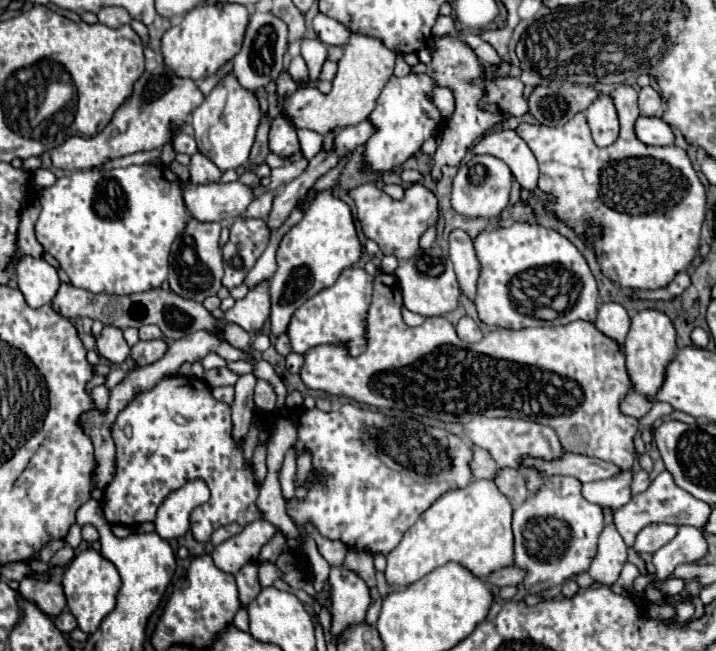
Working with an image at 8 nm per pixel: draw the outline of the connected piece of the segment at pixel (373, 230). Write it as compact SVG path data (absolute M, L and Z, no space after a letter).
M363 183L355 189L349 189L349 197L355 201L357 219L367 239L375 241L383 255L395 255L399 261L411 259L419 249L419 237L425 233L429 225L435 225L439 219L437 197L423 187L421 183L413 183L405 189L403 199L393 199L373 183Z

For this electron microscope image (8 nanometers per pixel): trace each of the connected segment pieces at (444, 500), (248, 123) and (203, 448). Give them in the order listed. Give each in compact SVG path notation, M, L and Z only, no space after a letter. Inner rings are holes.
M479 479L463 489L441 495L419 519L411 525L403 541L387 555L385 579L389 585L407 587L429 571L455 561L469 569L475 577L487 579L493 571L513 565L513 507L493 481Z
M227 75L205 101L191 113L191 125L195 129L195 141L199 151L209 157L221 173L227 169L237 169L247 165L249 151L255 141L255 131L259 125L261 109L253 93L245 91L235 75Z
M173 375L161 379L161 383L157 383L153 389L141 391L141 395L135 395L131 403L117 415L113 425L113 439L117 445L117 473L107 485L101 503L103 515L109 525L137 527L141 523L153 521L157 515L157 507L161 507L161 503L165 501L165 495L169 495L169 491L177 491L177 487L183 487L185 483L189 483L189 479L205 479L211 491L209 501L191 511L191 531L197 541L209 541L215 529L225 527L233 521L245 527L257 519L263 519L263 513L257 507L259 483L255 481L253 467L245 465L245 439L241 439L241 443L233 439L231 407L223 401L217 401L203 379Z

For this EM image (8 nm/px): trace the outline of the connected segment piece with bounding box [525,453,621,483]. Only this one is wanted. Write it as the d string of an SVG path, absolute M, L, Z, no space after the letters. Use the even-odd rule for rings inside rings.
M565 453L561 459L549 463L539 459L527 459L525 465L537 467L545 475L571 475L581 483L589 483L597 479L613 479L621 473L621 469L615 463L607 463L603 459L593 459L575 453Z

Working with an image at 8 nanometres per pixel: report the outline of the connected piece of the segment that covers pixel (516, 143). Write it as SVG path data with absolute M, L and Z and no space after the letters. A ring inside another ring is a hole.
M501 129L493 131L481 137L471 147L473 155L493 155L501 161L505 161L519 181L519 185L527 191L535 191L537 187L537 177L539 177L539 167L537 159L527 147L527 143L511 129Z

